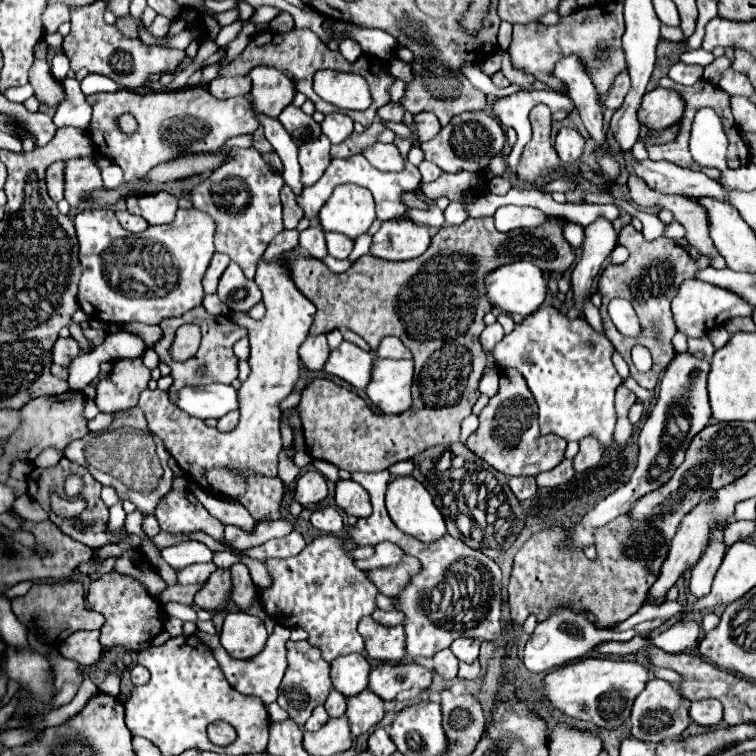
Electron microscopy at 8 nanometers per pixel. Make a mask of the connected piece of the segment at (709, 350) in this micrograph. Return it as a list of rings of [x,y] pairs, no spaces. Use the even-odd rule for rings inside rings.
[[[707,334],[701,338],[689,338],[689,354],[695,354],[695,352],[703,352],[705,358],[711,360],[711,356],[715,354],[715,346]]]

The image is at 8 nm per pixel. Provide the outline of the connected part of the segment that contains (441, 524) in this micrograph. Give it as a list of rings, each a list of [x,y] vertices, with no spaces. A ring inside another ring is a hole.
[[[399,476],[399,478],[391,480],[387,486],[385,502],[387,502],[387,512],[389,512],[391,520],[405,534],[409,534],[421,542],[435,542],[447,534],[443,514],[433,504],[433,498],[427,492],[427,488],[419,480],[415,480],[413,476]]]

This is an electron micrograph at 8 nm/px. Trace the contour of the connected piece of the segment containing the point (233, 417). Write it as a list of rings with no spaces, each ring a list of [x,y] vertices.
[[[233,410],[233,412],[225,414],[225,416],[219,420],[217,428],[219,428],[221,432],[229,432],[229,430],[233,430],[233,428],[237,426],[237,422],[239,422],[239,410]]]

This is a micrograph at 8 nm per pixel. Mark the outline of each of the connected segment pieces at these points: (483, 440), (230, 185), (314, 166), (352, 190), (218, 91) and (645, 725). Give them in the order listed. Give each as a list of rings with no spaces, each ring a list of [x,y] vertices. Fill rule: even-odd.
[[[507,368],[499,380],[499,392],[489,400],[489,404],[479,414],[479,428],[467,438],[465,446],[497,472],[505,476],[537,476],[539,472],[555,468],[565,454],[567,442],[555,434],[543,436],[539,444],[539,424],[537,424],[537,404],[529,392],[525,378]]]
[[[233,148],[233,160],[225,162],[217,172],[193,188],[191,200],[197,210],[207,212],[215,224],[215,250],[227,254],[237,262],[247,278],[255,276],[257,260],[263,256],[267,244],[283,230],[279,190],[283,180],[273,172],[255,148]]]
[[[321,135],[317,140],[299,148],[299,164],[301,164],[301,180],[305,186],[313,186],[325,172],[331,160],[331,142]]]
[[[341,184],[321,208],[319,220],[325,232],[341,232],[355,240],[375,222],[373,196],[367,188]]]
[[[219,76],[211,80],[209,92],[215,98],[233,98],[233,96],[247,96],[251,92],[251,78],[249,76]]]
[[[649,680],[645,690],[637,696],[631,710],[631,736],[643,742],[663,742],[667,738],[681,736],[681,732],[689,726],[687,708],[683,706],[681,694],[665,680]]]

